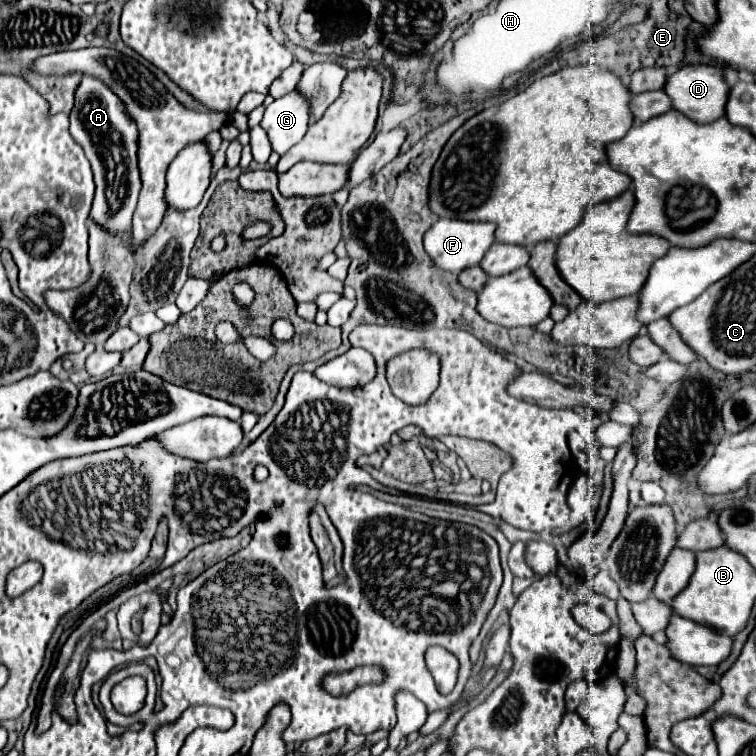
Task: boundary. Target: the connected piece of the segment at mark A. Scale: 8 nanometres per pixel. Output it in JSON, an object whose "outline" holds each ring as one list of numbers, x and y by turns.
{"outline":[[83,76,71,110,71,136,83,148,95,176,95,198,91,218,113,234,127,240,131,216,137,204,141,180,137,168,137,126,129,118,125,104,95,78]]}

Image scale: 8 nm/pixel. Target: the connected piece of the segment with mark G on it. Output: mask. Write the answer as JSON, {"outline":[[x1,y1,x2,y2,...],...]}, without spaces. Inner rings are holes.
{"outline":[[291,92,277,98,267,106,261,126,265,128,273,152,283,156,293,144,297,144,307,132,307,100,299,92]]}

